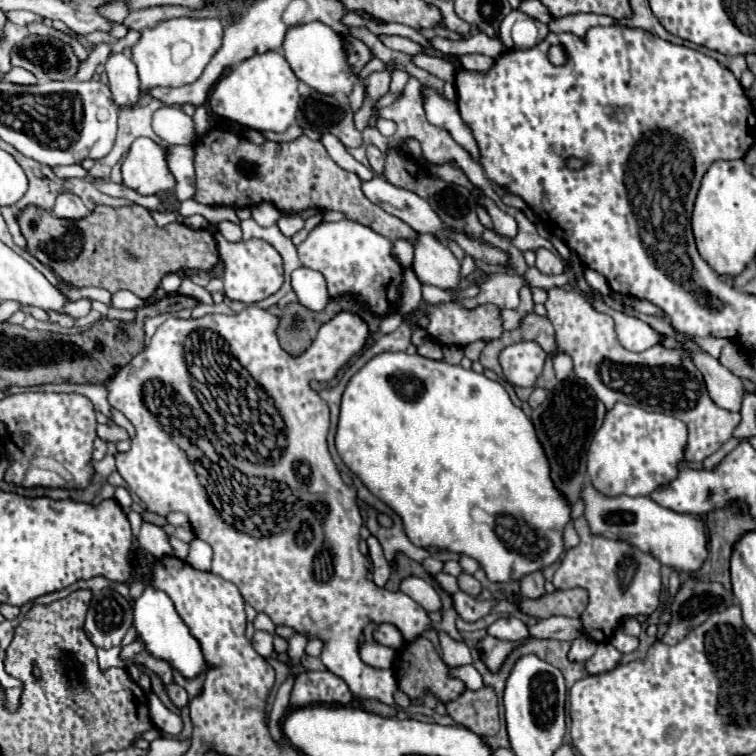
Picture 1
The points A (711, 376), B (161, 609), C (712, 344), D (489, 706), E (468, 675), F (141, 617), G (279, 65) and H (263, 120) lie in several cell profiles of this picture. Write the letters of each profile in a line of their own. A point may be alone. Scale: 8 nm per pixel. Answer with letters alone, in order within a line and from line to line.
A
B F
C
D
E
G H

